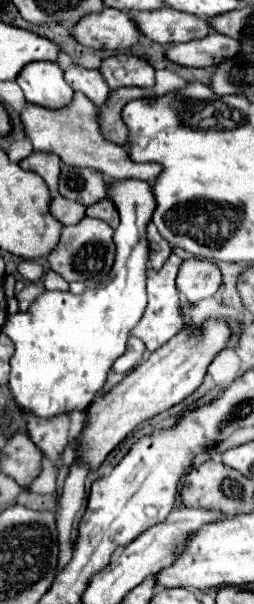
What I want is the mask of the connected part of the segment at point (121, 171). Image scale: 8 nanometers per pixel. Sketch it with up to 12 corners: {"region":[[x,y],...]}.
{"region":[[81,92],[71,108],[21,112],[35,152],[107,178],[155,182],[161,164],[137,164],[99,128]]}

